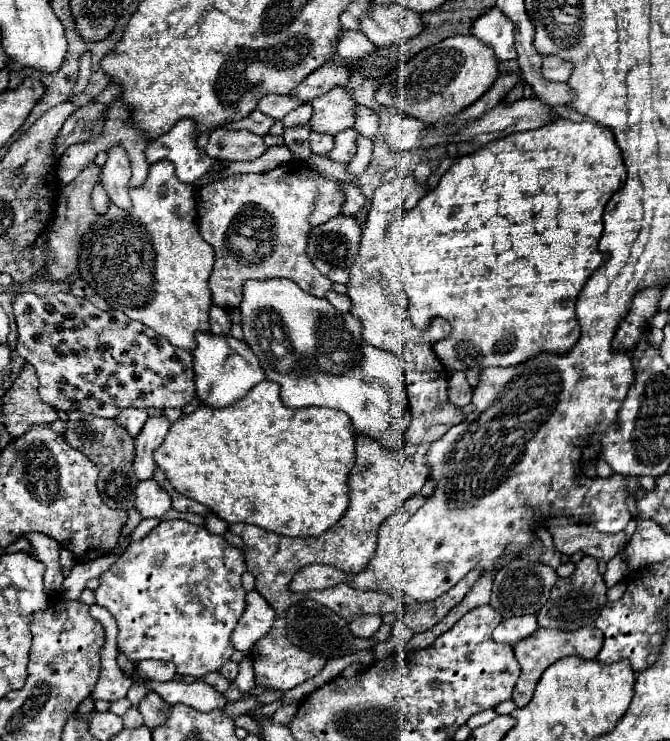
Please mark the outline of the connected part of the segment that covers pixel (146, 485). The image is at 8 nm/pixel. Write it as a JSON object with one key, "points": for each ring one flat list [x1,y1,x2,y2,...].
{"points":[[154,478,142,480,136,486,136,510,142,518,162,518,170,510,170,496]]}

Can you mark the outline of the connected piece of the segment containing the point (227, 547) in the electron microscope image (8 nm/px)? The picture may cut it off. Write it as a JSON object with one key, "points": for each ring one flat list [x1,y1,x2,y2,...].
{"points":[[162,520,144,540,140,542,132,542,126,552,122,556,118,556,118,560,110,566,110,570,106,570,102,576,100,576,100,586,96,588,96,604,108,608,108,612,116,618,118,622,118,648,132,660,132,662,138,662,138,660,146,660,146,658,152,658,152,660,164,660,164,662,172,662,178,670,178,674,184,674,184,676,192,676,192,678,200,678,208,672,216,672,220,670,220,666,232,656,234,652,234,646,230,642,230,634,238,622,238,618,242,616,242,610,244,610,244,598,246,598,246,590,240,582,240,576,244,574,246,570,246,562,244,562,244,556,242,552,232,546,230,542,226,542,222,536,216,536,216,534,210,534,206,528,200,528,200,526,194,526,186,520]]}

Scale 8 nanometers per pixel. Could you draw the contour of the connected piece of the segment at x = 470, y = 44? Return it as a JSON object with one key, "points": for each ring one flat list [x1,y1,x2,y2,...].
{"points":[[452,36,402,64,382,78,374,100,392,110,408,114,424,124,436,124,460,114,480,98,498,78,498,60,494,52,474,36]]}

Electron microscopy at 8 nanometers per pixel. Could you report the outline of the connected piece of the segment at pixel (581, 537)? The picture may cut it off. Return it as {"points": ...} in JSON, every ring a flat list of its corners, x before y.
{"points":[[552,520,550,522,550,532,554,538,556,548,562,554,574,554,582,550,584,554,592,558,604,558,606,562,620,554,626,546,626,534,616,532,616,534,604,534,588,526,572,524,568,520]]}

